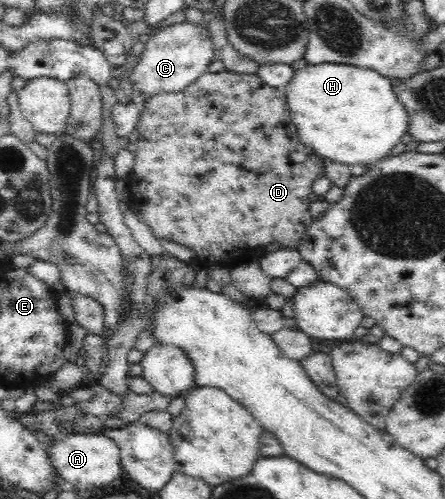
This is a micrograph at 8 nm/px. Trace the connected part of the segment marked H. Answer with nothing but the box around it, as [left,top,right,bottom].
[285,63,409,164]

